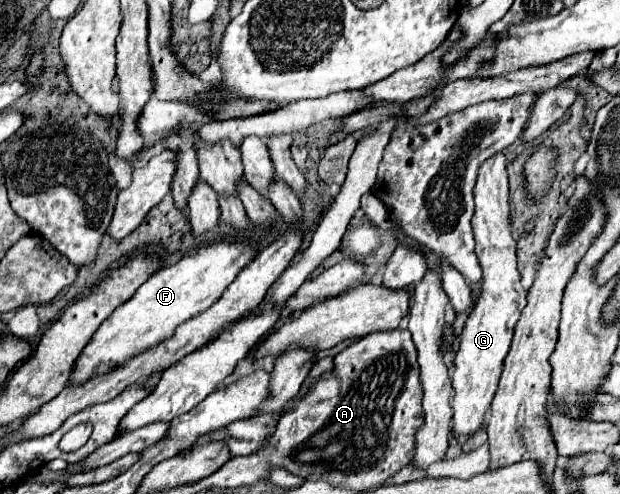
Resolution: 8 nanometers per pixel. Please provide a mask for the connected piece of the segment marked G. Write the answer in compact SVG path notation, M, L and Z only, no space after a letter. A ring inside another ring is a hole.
M495 153L479 165L475 183L475 215L473 215L473 235L475 253L483 269L481 297L475 301L475 309L461 333L461 345L455 355L453 373L453 431L451 435L459 441L475 435L485 419L485 413L493 401L503 361L513 339L513 327L521 317L527 291L521 287L517 271L517 237L509 223L509 181L507 181L507 161L503 153Z

